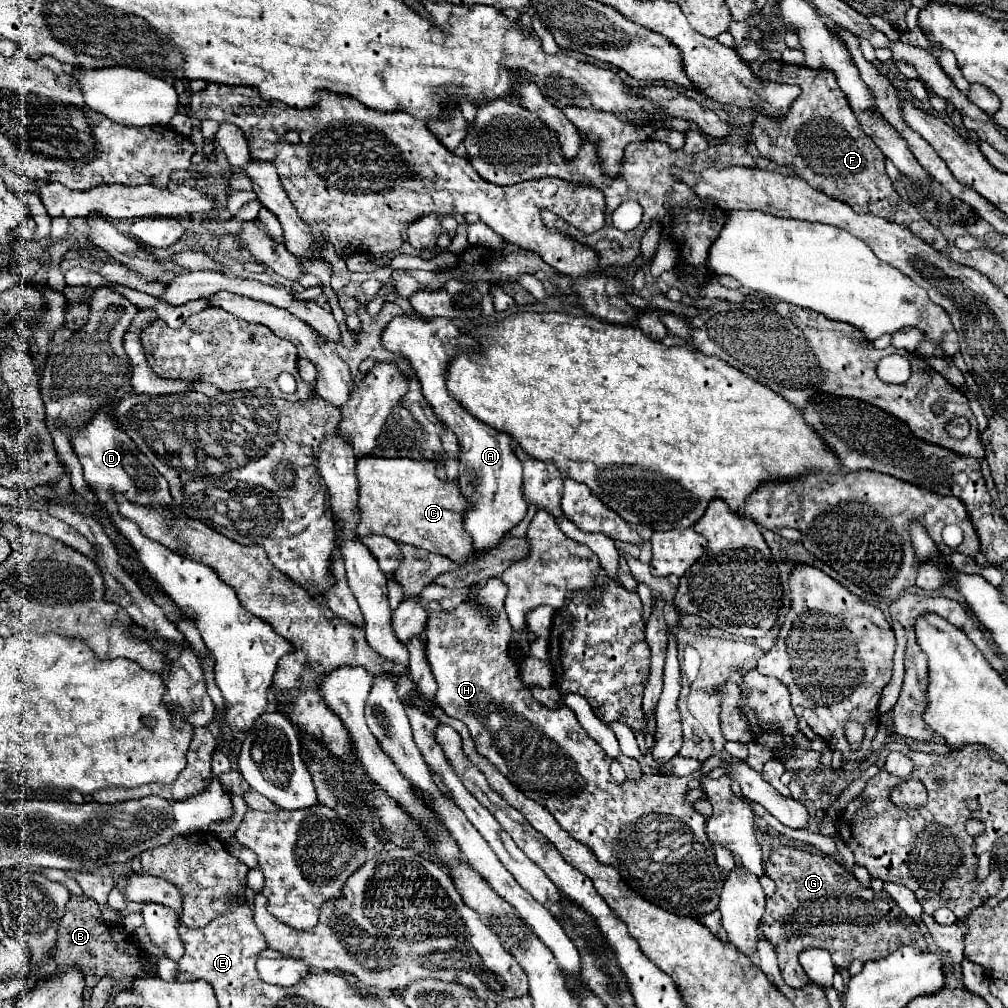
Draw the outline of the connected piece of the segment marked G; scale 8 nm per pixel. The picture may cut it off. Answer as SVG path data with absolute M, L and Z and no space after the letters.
M776 847L770 853L770 859L766 861L764 873L776 883L776 893L766 899L766 913L762 915L760 929L774 945L778 953L780 973L790 987L802 987L806 983L806 973L798 965L798 953L810 947L822 947L830 951L836 969L848 969L852 961L878 961L904 945L918 945L920 949L926 949L926 939L920 933L918 925L900 913L900 907L886 891L876 893L870 887L862 887L856 877L846 871L838 859L830 855L820 857L810 855L806 851L798 851L794 847Z

